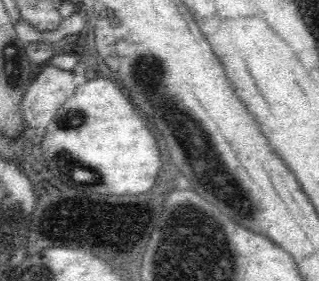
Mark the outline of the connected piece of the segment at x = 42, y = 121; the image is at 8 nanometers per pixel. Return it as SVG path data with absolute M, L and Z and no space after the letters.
M48 62L39 65L21 98L25 121L32 127L46 130L57 110L75 94L80 81L73 71Z

